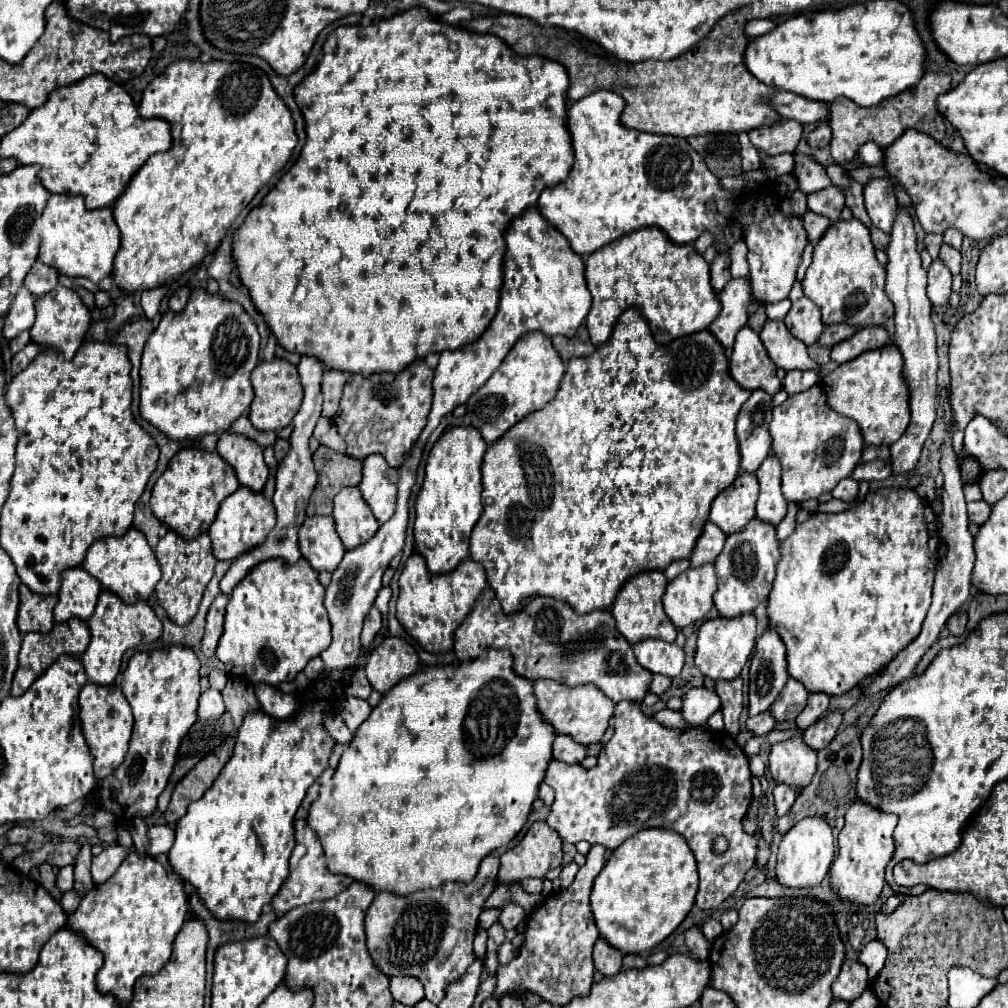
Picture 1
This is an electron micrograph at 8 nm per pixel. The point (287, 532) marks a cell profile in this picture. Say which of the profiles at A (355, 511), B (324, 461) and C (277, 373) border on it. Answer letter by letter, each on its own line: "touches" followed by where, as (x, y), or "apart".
A: apart
B: touches (315, 485)
C: touches (302, 394)

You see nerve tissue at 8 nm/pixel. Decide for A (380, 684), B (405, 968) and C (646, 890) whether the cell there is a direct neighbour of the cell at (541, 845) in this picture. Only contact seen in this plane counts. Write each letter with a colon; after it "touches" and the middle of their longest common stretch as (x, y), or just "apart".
A: apart
B: touches (498, 869)
C: apart

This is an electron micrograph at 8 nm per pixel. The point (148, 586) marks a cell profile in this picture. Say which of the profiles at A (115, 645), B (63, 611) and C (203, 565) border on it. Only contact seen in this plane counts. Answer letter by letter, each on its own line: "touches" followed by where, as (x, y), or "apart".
A: touches (123, 600)
B: touches (93, 576)
C: touches (160, 571)

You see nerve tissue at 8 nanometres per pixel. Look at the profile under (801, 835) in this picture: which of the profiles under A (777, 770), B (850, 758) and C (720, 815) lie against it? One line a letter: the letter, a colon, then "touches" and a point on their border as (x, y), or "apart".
A: apart
B: touches (801, 820)
C: apart

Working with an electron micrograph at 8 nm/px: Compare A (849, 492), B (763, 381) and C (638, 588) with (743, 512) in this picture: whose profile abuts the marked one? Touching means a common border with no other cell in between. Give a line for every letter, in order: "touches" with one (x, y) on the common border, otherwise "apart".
A: apart
B: apart
C: apart

